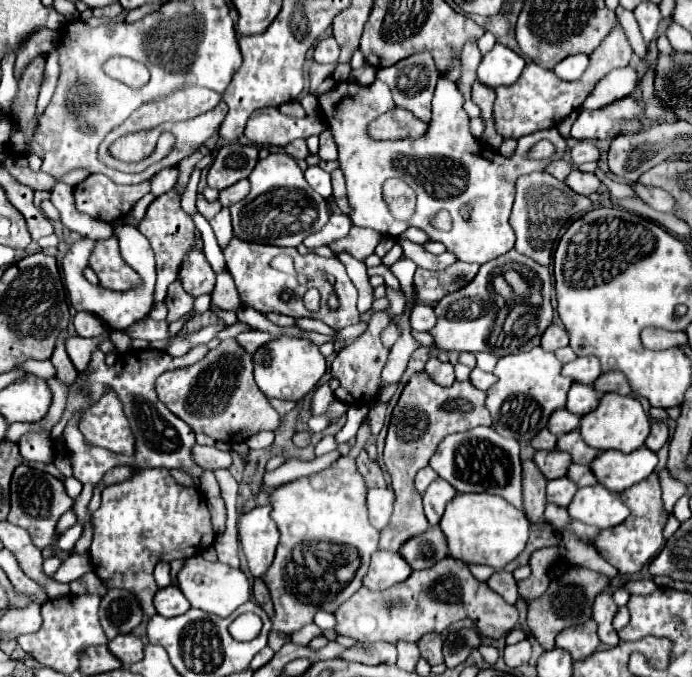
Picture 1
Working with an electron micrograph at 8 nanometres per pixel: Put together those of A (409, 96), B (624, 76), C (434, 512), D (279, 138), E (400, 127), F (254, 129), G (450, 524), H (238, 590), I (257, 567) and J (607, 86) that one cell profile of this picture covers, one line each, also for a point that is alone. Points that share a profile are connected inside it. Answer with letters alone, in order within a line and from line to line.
A
B J
C
D F
E
G
H
I

